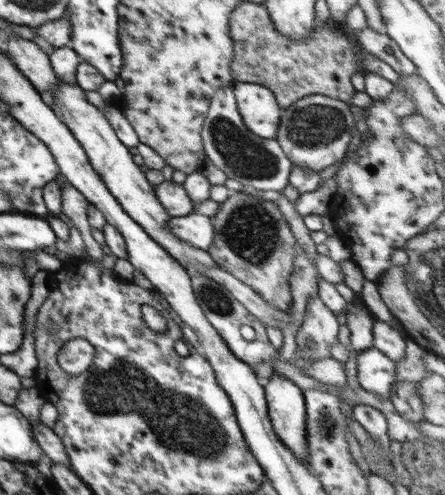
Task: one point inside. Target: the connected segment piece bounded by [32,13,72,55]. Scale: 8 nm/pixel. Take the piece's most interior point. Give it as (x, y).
(51, 35)

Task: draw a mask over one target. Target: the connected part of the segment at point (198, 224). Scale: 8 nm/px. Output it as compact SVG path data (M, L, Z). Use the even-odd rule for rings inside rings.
M191 213L187 216L172 217L168 229L172 235L205 251L214 242L214 225L211 218L204 214Z

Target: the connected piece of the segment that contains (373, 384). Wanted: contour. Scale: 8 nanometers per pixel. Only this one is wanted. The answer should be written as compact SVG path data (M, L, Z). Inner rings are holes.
M373 346L358 352L356 363L359 386L382 398L390 398L396 382L395 361Z

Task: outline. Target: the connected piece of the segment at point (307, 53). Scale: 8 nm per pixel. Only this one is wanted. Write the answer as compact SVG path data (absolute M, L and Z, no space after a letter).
M242 1L230 12L228 24L232 40L234 40L234 56L230 62L233 80L261 84L269 88L277 98L280 108L285 109L294 104L295 99L301 99L308 95L323 94L347 102L355 93L350 78L356 72L363 73L362 55L356 49L354 40L350 40L350 36L338 32L330 22L325 22L320 28L312 30L310 38L294 40L282 35L274 27L266 5Z

